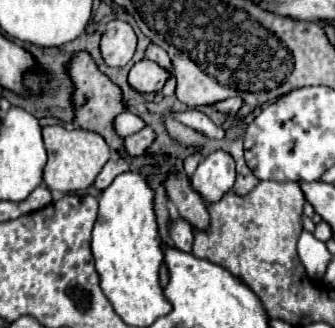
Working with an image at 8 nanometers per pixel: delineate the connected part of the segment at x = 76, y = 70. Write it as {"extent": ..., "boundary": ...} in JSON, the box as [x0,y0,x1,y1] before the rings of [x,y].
{"extent":[66,50,126,156],"boundary":[[[82,50],[82,52],[76,52],[72,54],[72,58],[68,60],[66,64],[66,70],[68,70],[68,76],[74,84],[74,92],[72,92],[72,104],[74,104],[74,124],[84,128],[84,130],[92,130],[92,132],[98,132],[100,136],[104,136],[104,140],[108,142],[108,146],[114,150],[114,152],[120,152],[122,156],[126,156],[126,150],[124,150],[124,138],[120,138],[114,130],[114,118],[126,110],[126,106],[122,104],[122,90],[106,76],[98,70],[96,62],[92,60],[92,56]]]}

